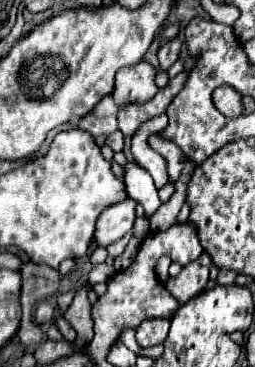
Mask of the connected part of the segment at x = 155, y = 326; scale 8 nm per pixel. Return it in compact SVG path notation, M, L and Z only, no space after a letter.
M155 318L155 320L145 320L139 324L137 330L137 342L139 346L155 346L161 344L167 338L169 332L169 320L167 318Z

